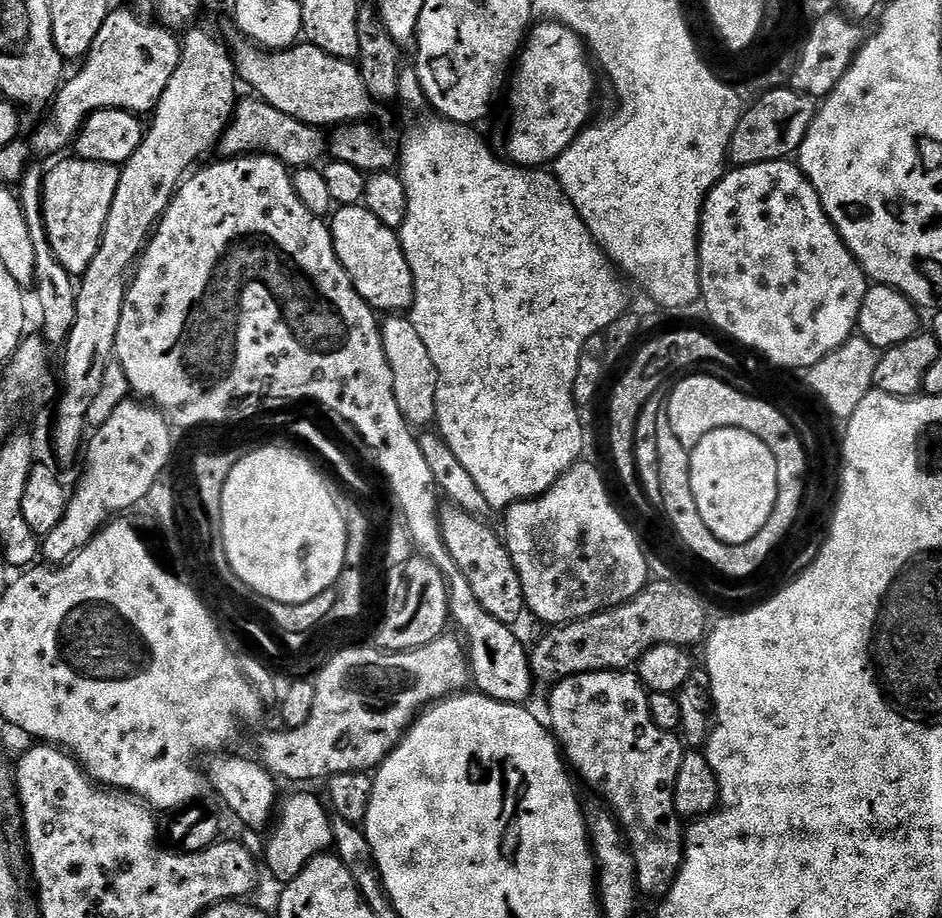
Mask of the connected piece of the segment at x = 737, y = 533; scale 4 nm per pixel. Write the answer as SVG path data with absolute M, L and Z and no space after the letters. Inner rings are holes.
M733 428L714 430L710 434L706 434L706 438L702 438L702 442L698 442L696 448L691 449L690 486L694 490L694 502L698 502L698 514L702 514L702 522L706 522L706 526L710 526L710 534L714 534L714 538L718 538L723 544L750 542L750 538L754 538L754 534L758 534L758 530L762 530L762 526L766 526L766 522L770 518L770 510L774 510L774 502L778 498L778 462L774 462L774 454L770 454L770 450L766 450L766 442L754 438L754 434L746 434L746 430L734 430Z

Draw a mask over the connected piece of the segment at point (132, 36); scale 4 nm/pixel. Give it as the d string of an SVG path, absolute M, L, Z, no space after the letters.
M109 11L83 61L84 69L59 85L47 113L48 121L38 125L32 136L32 148L38 155L59 157L63 153L60 151L75 141L76 133L93 112L117 108L148 114L155 109L180 61L181 41L175 31L149 20L143 20L136 12Z

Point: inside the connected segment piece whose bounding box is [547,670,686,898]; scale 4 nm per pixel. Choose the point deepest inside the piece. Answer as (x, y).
(601, 720)

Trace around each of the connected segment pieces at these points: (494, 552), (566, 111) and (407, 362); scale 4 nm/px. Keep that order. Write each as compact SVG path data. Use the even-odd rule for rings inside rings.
M455 506L441 507L440 529L446 542L446 550L450 550L450 558L458 562L458 570L466 574L466 582L474 589L474 598L498 622L516 626L520 615L525 615L526 605L522 594L522 578L518 578L518 570L510 558L508 548L504 545L501 533L496 532L481 517L470 514Z
M547 22L531 25L508 88L508 129L504 132L503 155L513 165L525 170L551 165L589 123L596 84L584 56L586 60L580 38L566 26Z
M404 314L385 315L380 333L382 350L386 350L386 362L390 362L390 374L394 378L394 402L398 402L402 418L406 418L413 429L427 429L436 418L438 374L434 370L434 362L426 350L426 345L418 335L418 330L414 330L411 319Z

